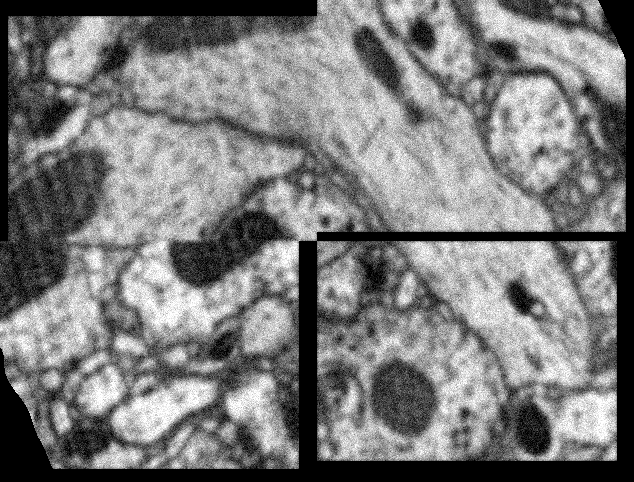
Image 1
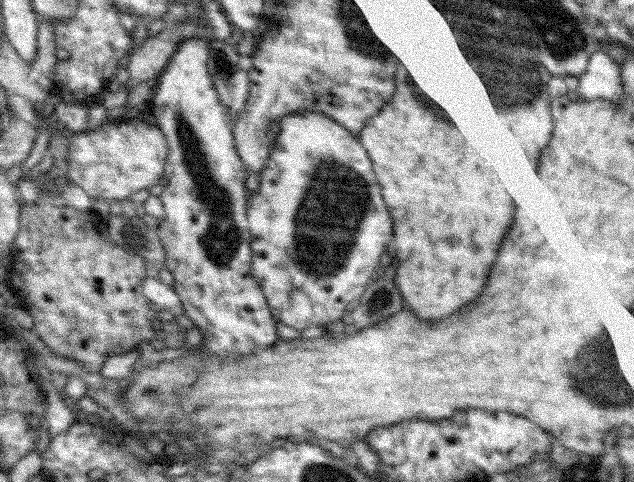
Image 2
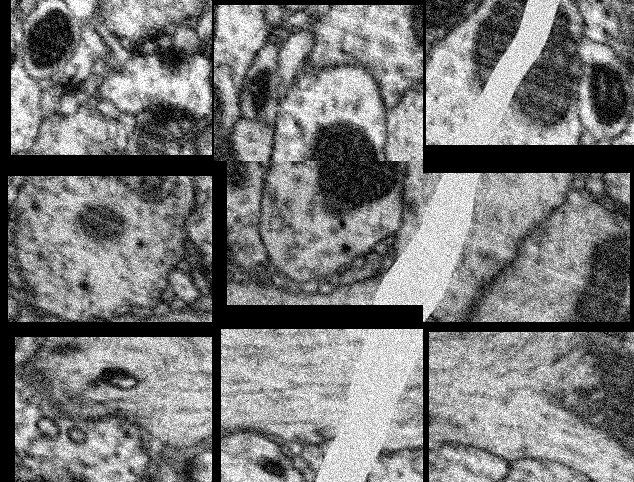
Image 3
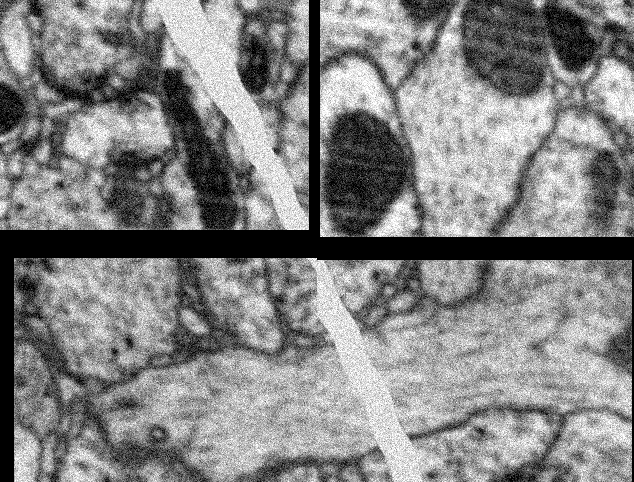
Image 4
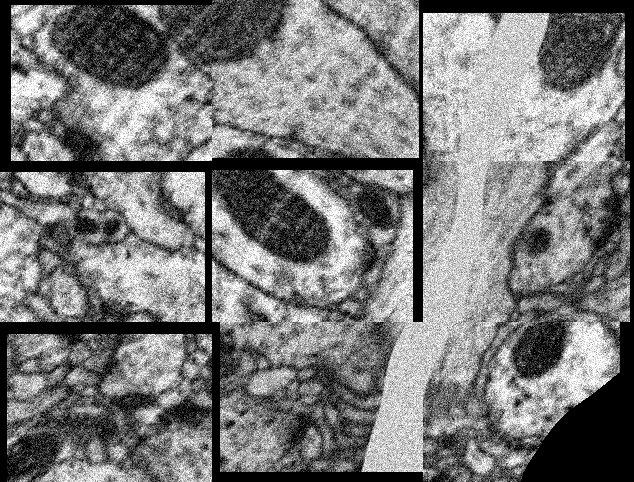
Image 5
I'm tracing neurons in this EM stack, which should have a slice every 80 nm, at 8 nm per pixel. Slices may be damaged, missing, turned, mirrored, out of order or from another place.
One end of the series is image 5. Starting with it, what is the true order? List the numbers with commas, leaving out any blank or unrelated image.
5, 2, 4, 3, 1

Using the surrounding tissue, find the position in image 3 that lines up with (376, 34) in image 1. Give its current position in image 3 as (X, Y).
(454, 431)

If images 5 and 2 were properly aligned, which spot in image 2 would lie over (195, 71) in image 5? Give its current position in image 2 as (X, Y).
(392, 80)

